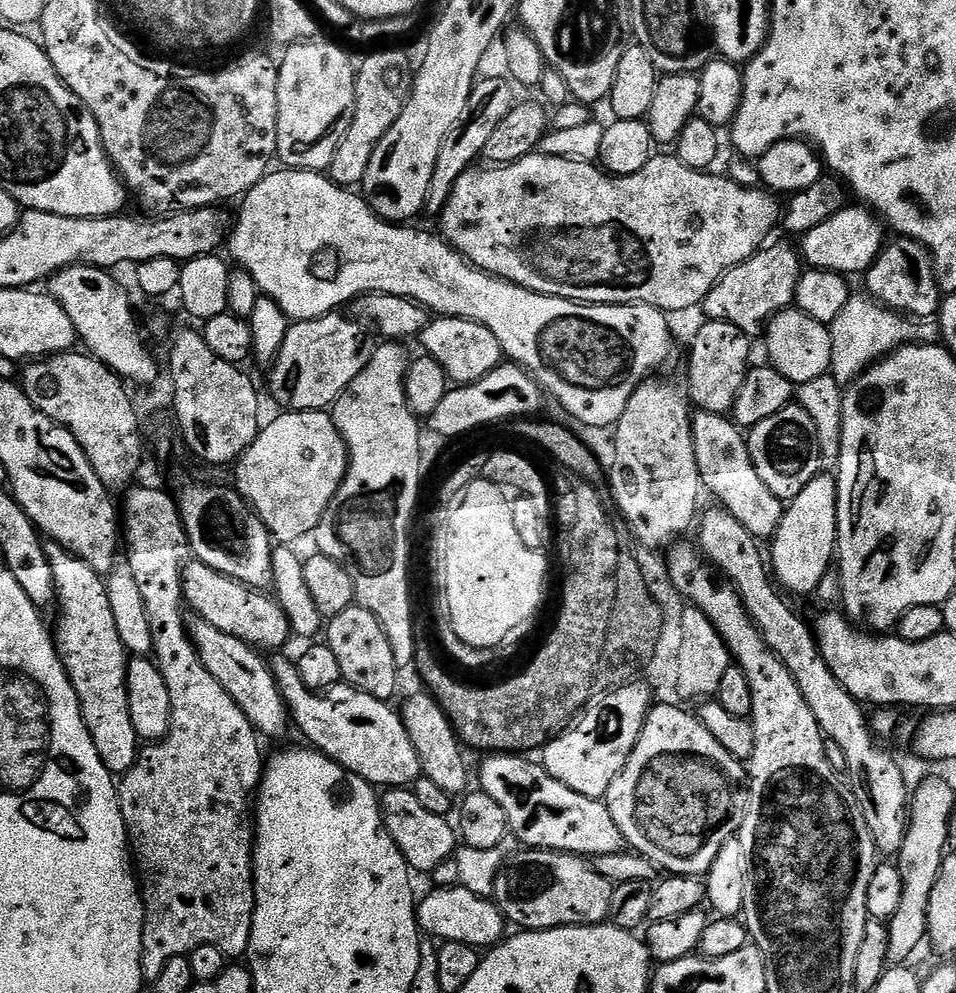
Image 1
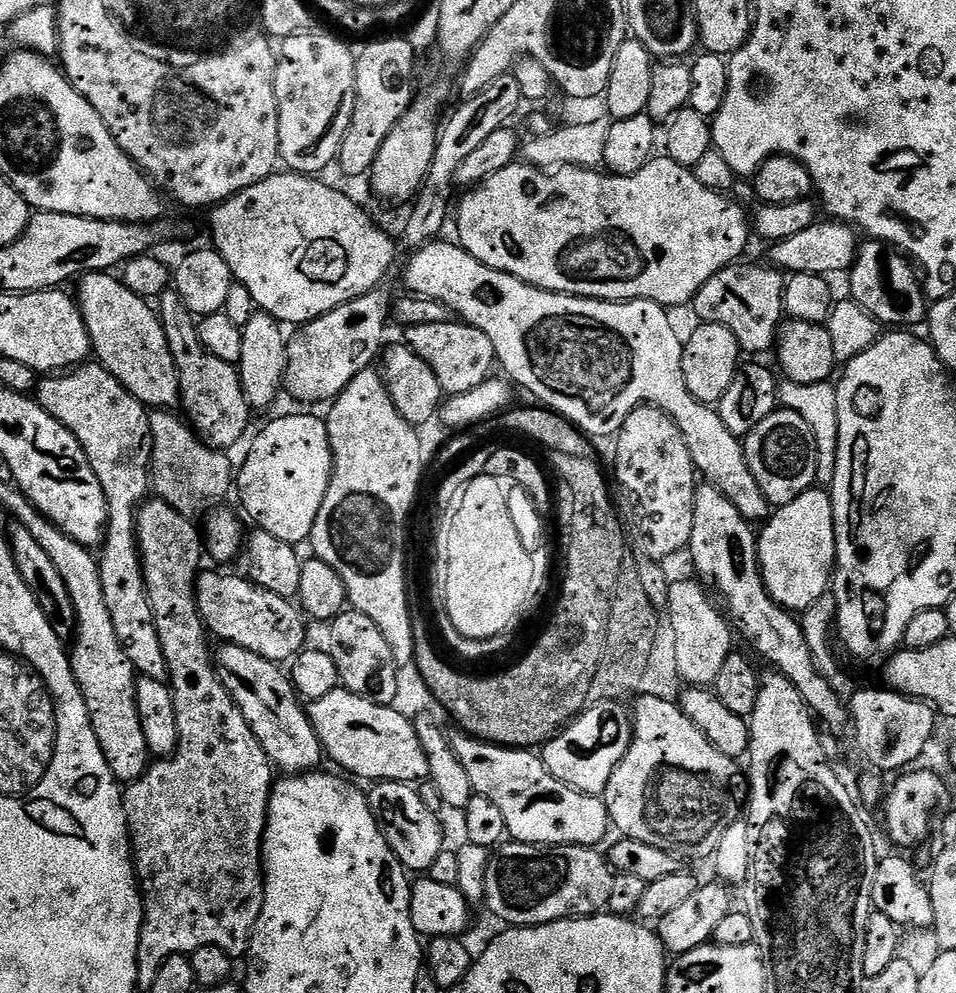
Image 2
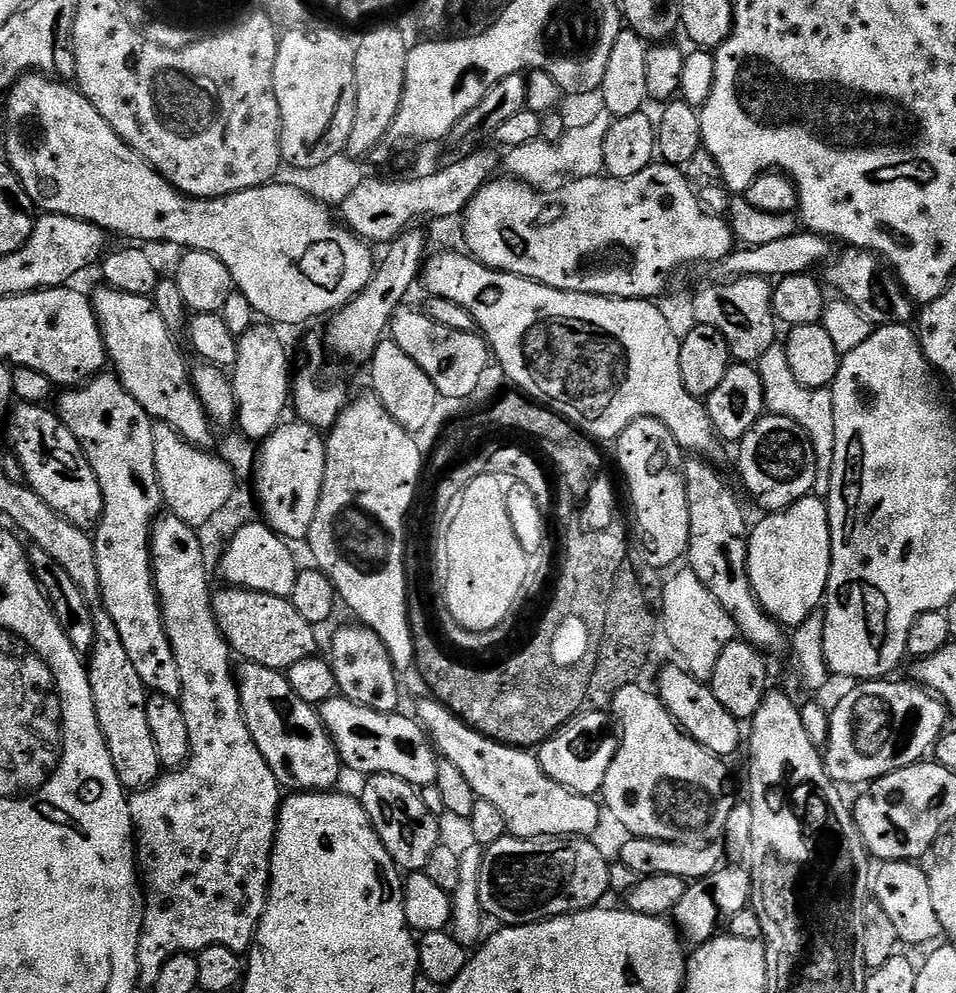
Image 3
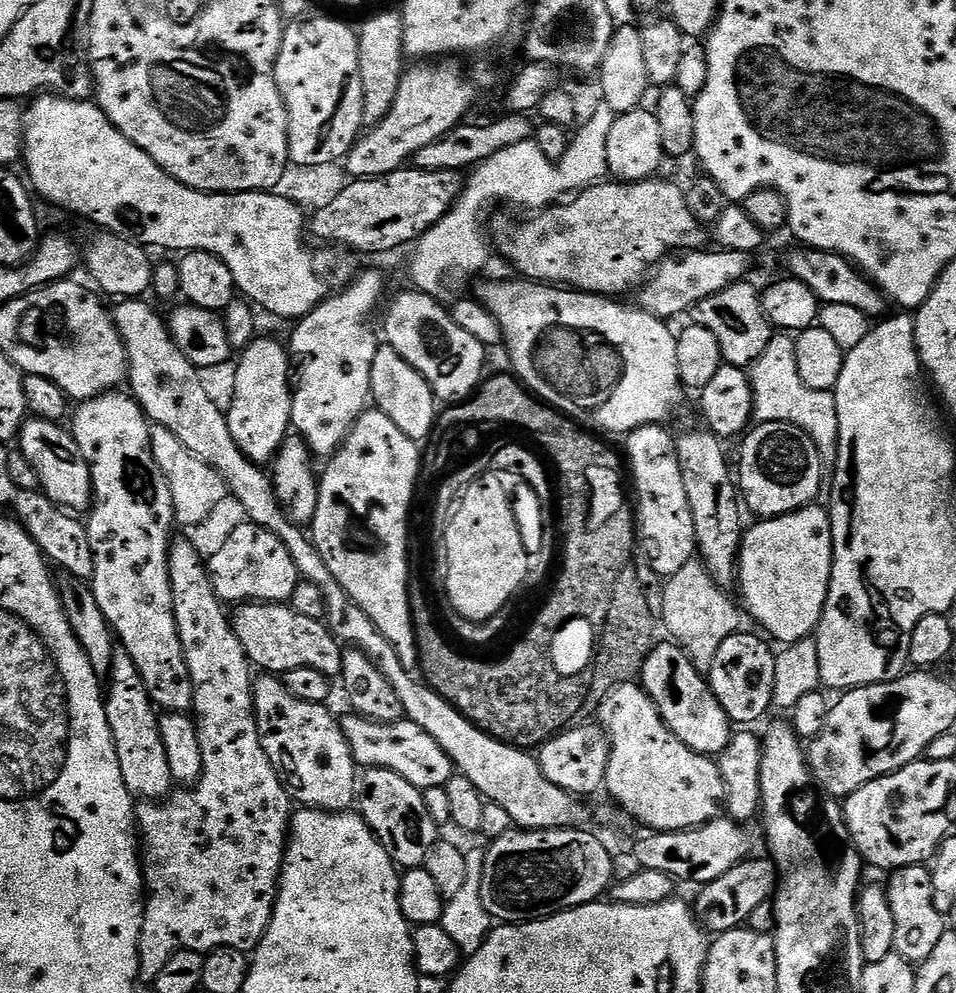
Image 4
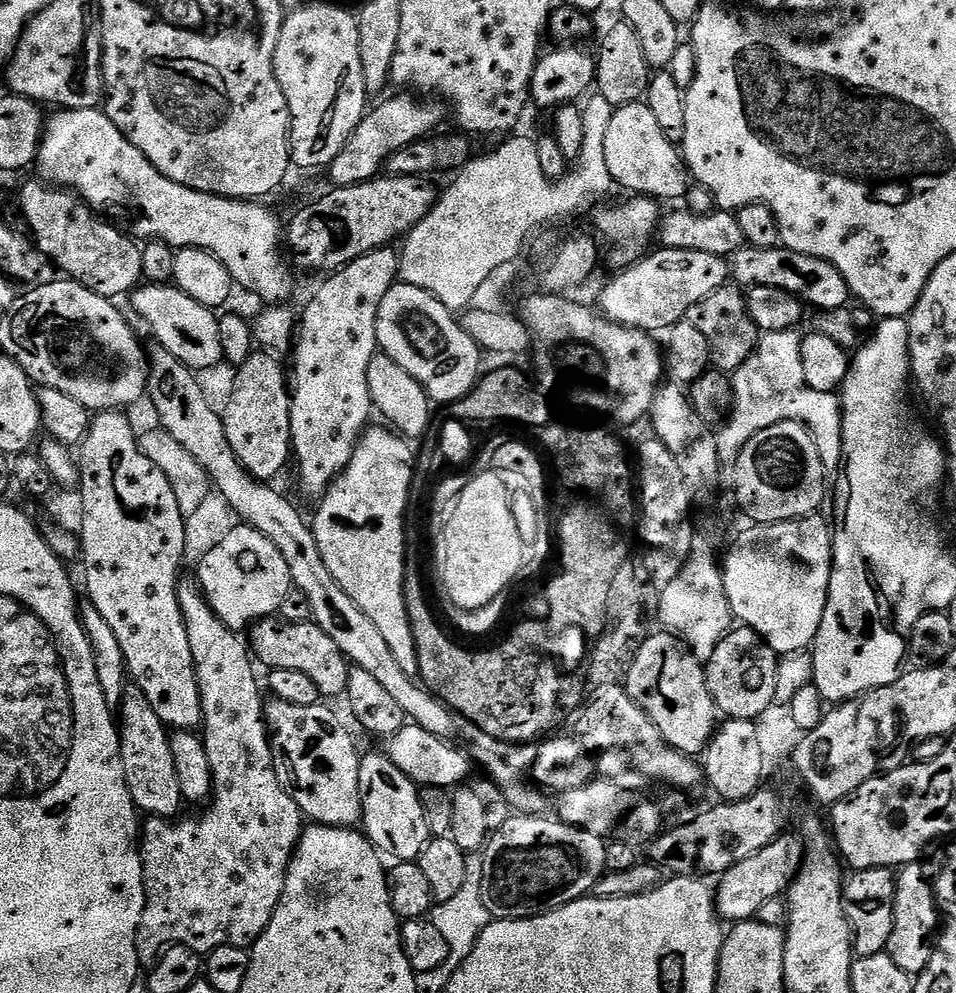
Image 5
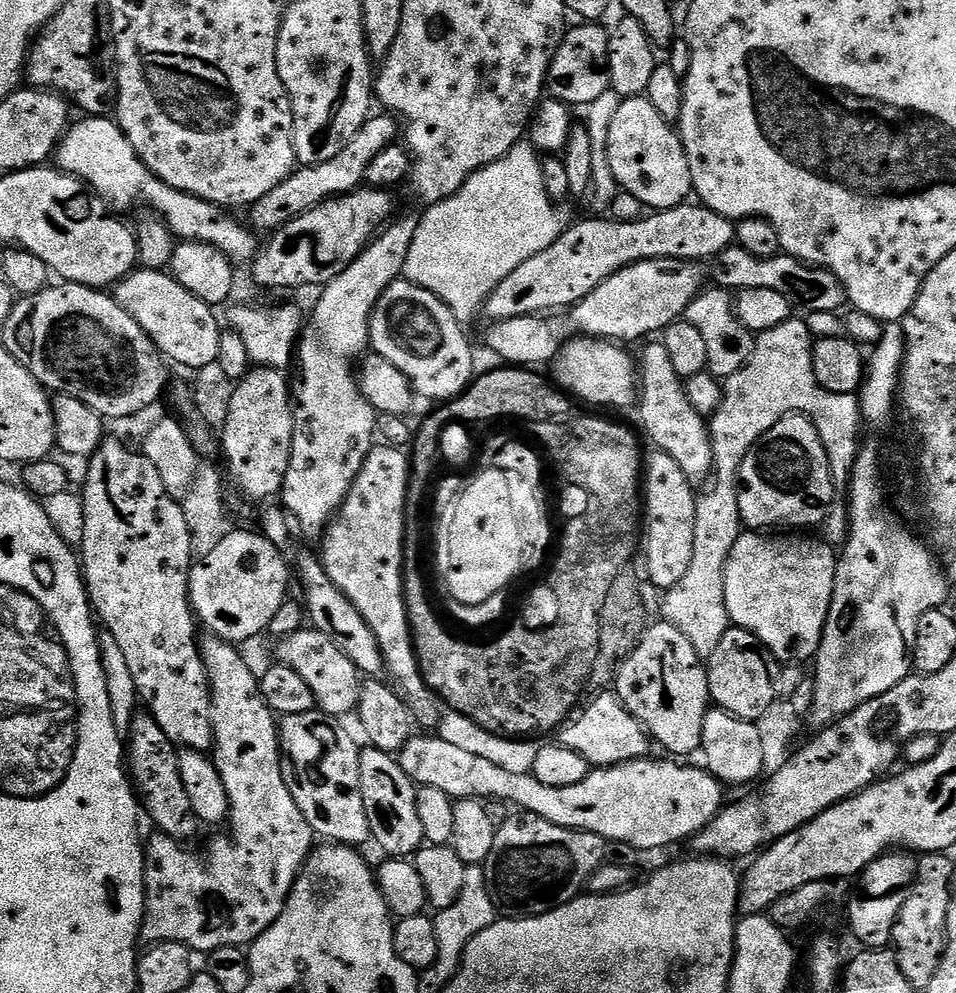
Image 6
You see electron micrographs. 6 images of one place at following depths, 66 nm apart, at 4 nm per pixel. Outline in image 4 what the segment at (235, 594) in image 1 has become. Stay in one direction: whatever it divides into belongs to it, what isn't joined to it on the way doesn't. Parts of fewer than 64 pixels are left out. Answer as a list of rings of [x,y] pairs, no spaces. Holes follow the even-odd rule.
[[[245,602],[235,611],[230,616],[232,629],[257,669],[283,674],[295,668],[313,668],[329,678],[339,677],[345,649],[332,637],[327,623],[297,614],[284,602]]]

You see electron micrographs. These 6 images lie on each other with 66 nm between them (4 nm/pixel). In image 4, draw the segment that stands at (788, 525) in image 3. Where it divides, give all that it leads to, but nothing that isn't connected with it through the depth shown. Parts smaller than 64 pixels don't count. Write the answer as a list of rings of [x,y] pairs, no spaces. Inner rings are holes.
[[[813,502],[809,504],[808,507],[800,508],[798,509],[797,512],[791,512],[790,514],[786,514],[785,516],[769,516],[767,518],[757,519],[755,521],[756,525],[754,525],[753,528],[749,530],[749,532],[747,529],[747,531],[743,533],[743,536],[740,542],[740,558],[738,561],[738,589],[740,588],[741,594],[744,595],[745,605],[743,604],[743,607],[746,609],[746,612],[747,612],[746,607],[748,607],[749,614],[752,615],[753,618],[756,619],[757,622],[760,623],[761,626],[764,627],[766,631],[769,632],[769,634],[767,633],[767,635],[771,637],[773,641],[775,641],[774,639],[781,640],[780,644],[784,646],[797,643],[802,639],[811,637],[813,633],[815,633],[817,626],[820,625],[820,619],[822,618],[822,614],[824,613],[824,603],[826,602],[826,598],[828,597],[828,587],[830,586],[830,578],[832,577],[832,518],[831,518],[829,509],[827,507],[819,508],[818,505],[819,503]]]

